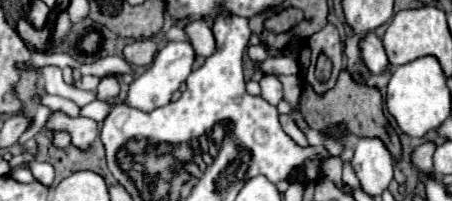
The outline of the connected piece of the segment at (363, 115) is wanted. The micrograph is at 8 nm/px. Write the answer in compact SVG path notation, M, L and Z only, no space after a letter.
M342 71L338 77L338 83L332 91L328 91L324 97L318 97L310 87L304 87L302 91L302 115L308 123L308 127L322 131L322 127L334 127L334 123L344 123L346 133L358 135L358 137L376 137L380 139L386 149L392 153L394 161L400 161L402 149L396 131L388 125L388 119L382 111L382 95L378 89L368 87L364 83L356 83L348 71Z

